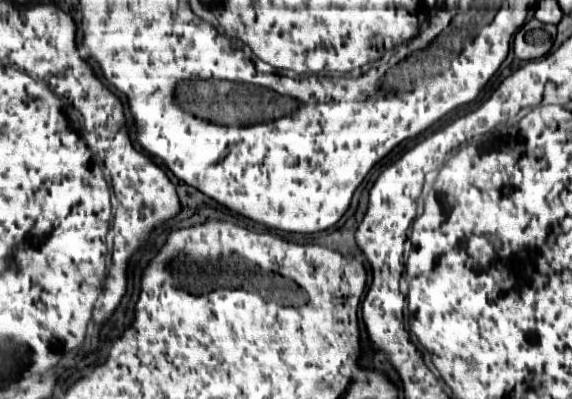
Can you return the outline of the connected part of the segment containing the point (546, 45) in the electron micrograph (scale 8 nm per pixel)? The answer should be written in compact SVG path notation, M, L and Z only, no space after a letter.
M528 20L514 36L514 54L520 60L536 60L548 54L552 40L556 36L556 26L542 24L540 20Z

